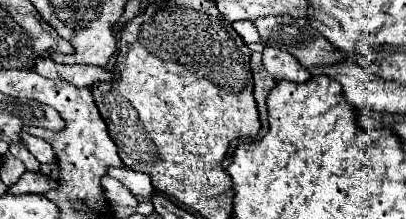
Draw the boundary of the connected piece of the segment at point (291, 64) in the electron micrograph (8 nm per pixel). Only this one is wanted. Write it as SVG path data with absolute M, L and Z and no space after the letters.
M265 46L263 50L263 66L275 80L291 80L291 82L307 82L311 72L297 62L297 58L289 56L285 50L277 50L273 46Z

